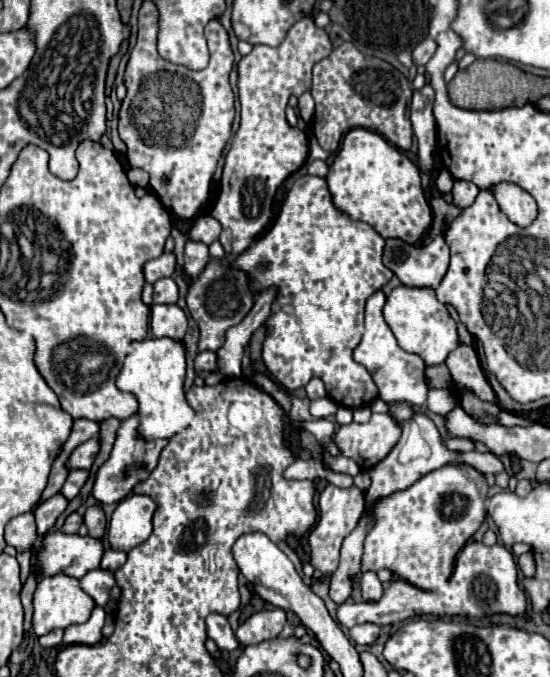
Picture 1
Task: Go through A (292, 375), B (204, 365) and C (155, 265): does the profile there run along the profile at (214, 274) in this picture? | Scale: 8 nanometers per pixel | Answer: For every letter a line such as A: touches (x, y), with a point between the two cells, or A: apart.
A: touches (246, 277)
B: touches (206, 350)
C: apart

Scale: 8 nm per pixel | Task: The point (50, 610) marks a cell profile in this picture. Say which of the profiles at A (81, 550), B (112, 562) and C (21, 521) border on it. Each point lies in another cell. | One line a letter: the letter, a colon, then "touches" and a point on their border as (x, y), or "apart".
A: touches (61, 571)
B: apart
C: apart

